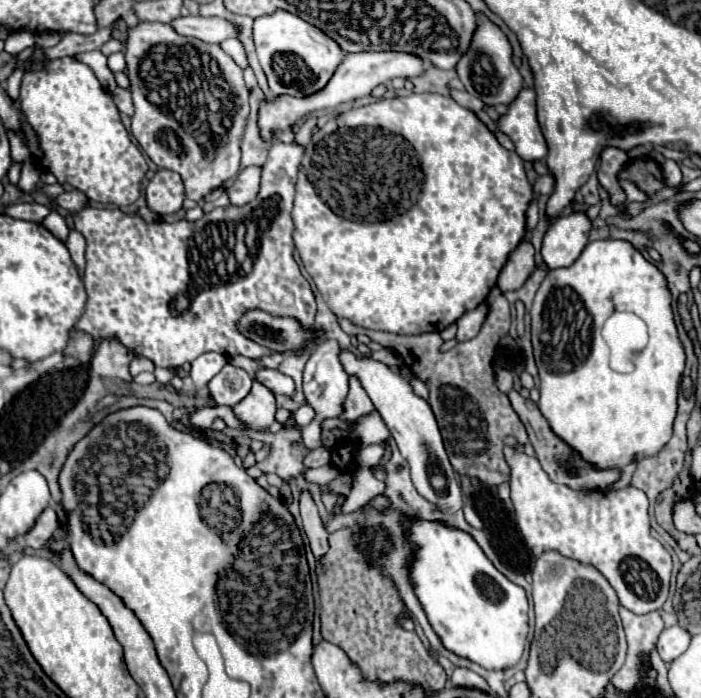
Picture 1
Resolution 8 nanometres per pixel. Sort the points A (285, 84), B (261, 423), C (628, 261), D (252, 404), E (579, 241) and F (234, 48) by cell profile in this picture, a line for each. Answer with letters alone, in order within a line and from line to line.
A
B D
C
E
F

